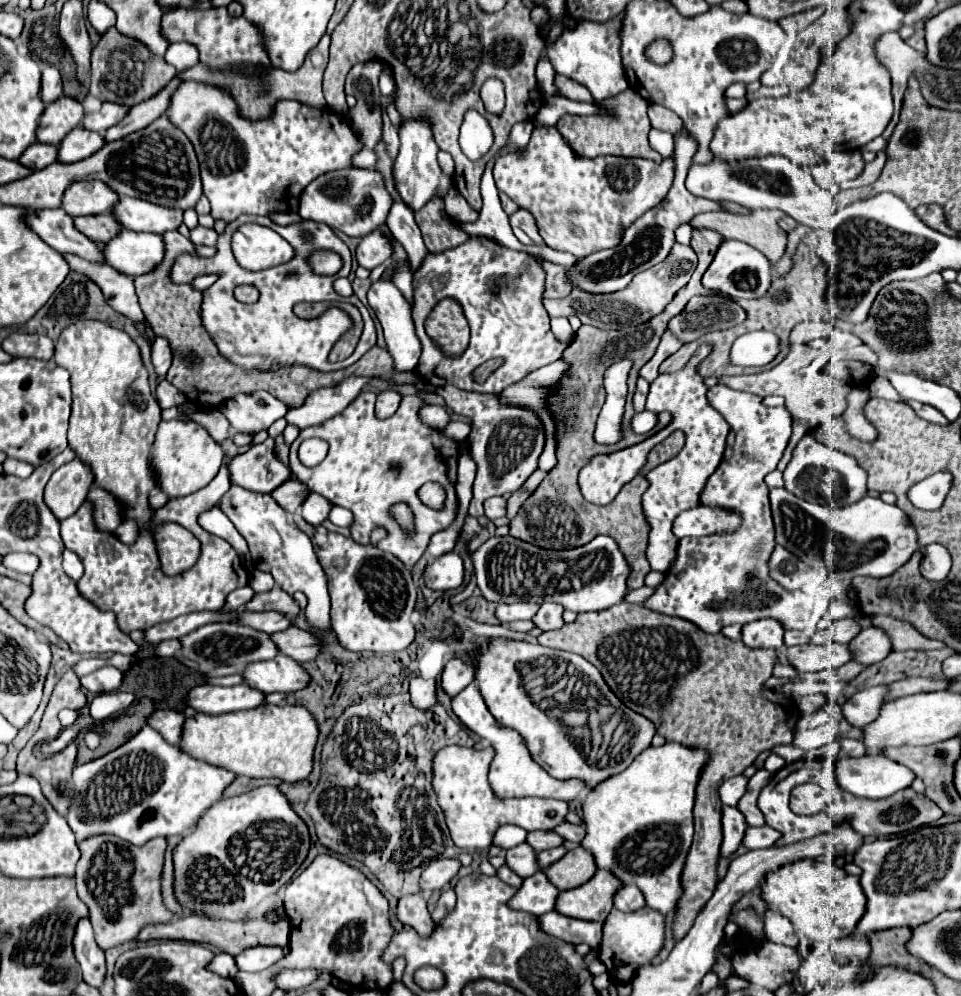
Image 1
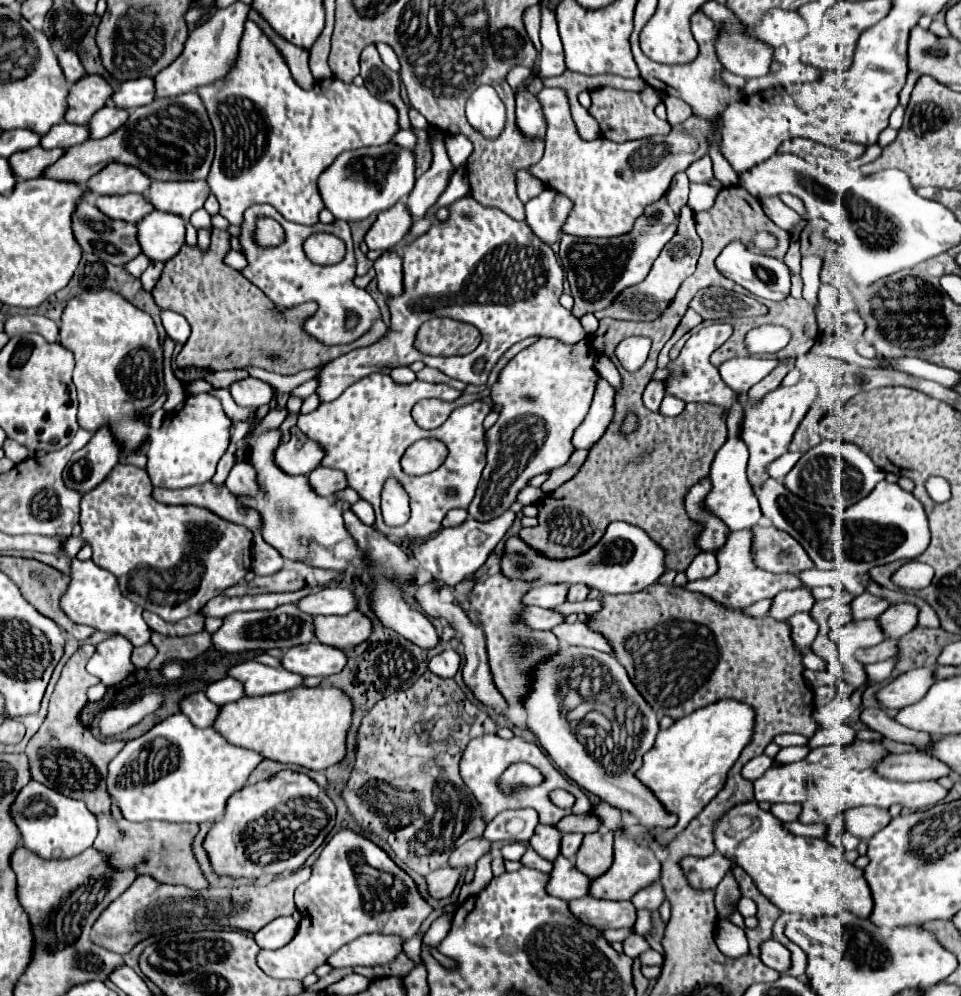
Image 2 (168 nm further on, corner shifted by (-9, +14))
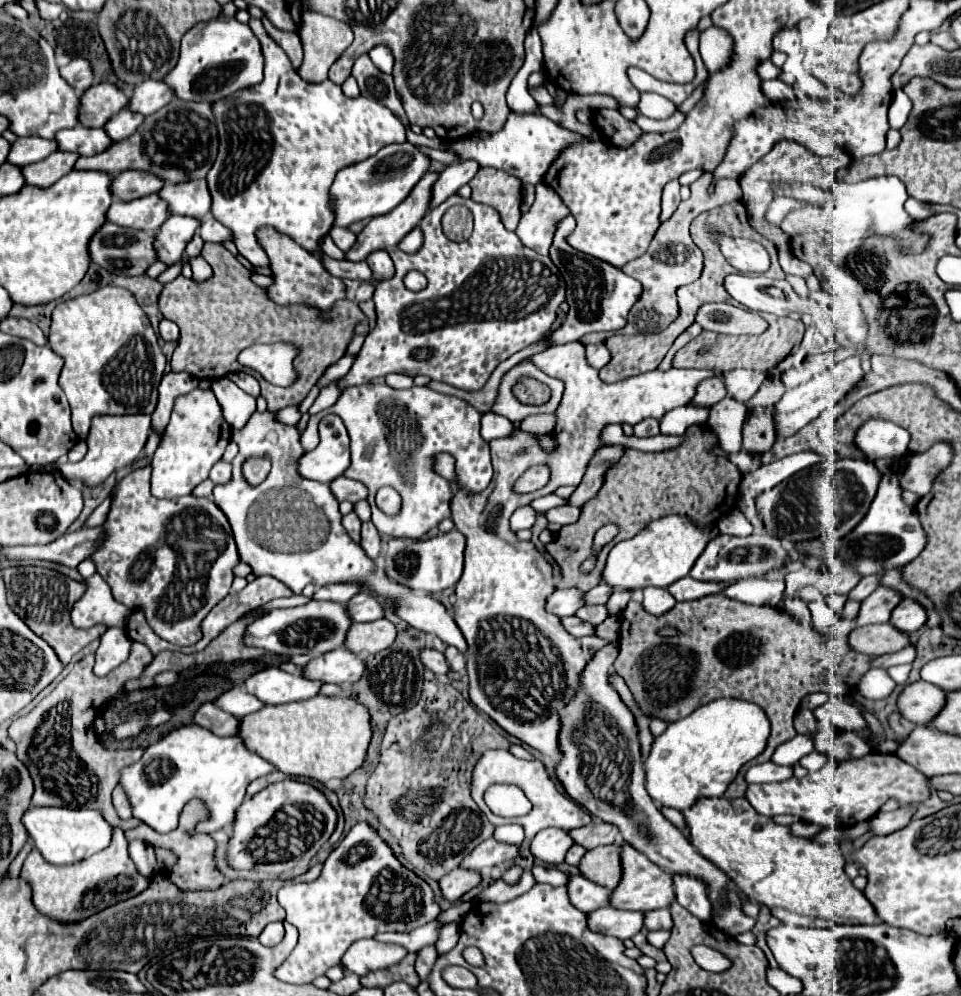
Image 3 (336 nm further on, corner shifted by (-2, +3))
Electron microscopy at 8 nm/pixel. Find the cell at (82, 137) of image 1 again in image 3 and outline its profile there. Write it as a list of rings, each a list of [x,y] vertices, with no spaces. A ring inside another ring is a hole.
[[[121,109],[121,113],[113,115],[107,123],[105,123],[105,133],[109,133],[111,141],[121,141],[125,137],[129,137],[143,121],[143,115],[139,113],[131,113],[129,109]]]

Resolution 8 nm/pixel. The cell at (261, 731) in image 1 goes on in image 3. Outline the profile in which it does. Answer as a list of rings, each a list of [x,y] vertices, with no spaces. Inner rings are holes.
[[[317,695],[297,703],[265,705],[241,717],[237,737],[245,741],[249,751],[269,761],[275,769],[293,777],[327,783],[331,779],[345,779],[363,763],[371,739],[371,725],[369,713],[361,703],[347,697]]]

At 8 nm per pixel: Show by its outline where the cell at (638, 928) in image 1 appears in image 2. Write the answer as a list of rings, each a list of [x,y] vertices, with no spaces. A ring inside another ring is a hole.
[[[638,910],[638,920],[636,920],[636,926],[634,926],[636,934],[646,936],[646,934],[650,932],[650,928],[652,928],[652,924],[650,924],[650,912],[646,912],[646,910]]]

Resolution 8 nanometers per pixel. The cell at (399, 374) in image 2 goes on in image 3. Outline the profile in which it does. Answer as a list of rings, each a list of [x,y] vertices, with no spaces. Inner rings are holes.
[[[387,375],[387,385],[393,389],[411,389],[413,379],[407,375]]]

